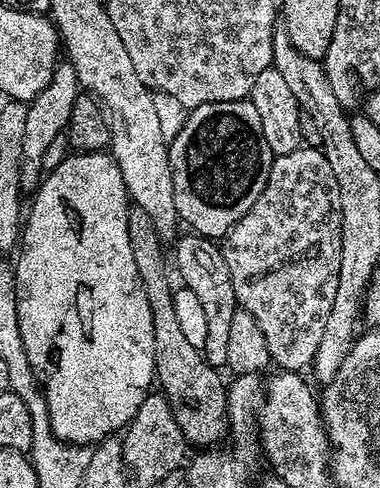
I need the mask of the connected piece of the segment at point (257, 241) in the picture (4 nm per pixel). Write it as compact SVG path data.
M301 145L299 150L275 155L266 170L268 179L254 204L249 206L246 216L232 225L231 230L222 239L222 253L226 260L226 268L230 268L230 280L234 280L234 296L239 309L250 312L254 316L258 328L262 328L262 336L266 336L266 348L273 367L280 370L304 372L311 367L320 347L322 334L326 328L326 320L330 316L330 308L334 308L334 296L338 296L338 276L342 268L342 216L340 215L340 197L338 196L338 180L334 180L334 172L330 168L330 160L326 160L324 151L314 147Z

